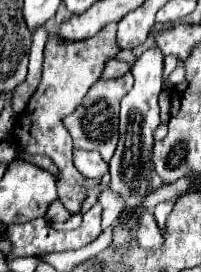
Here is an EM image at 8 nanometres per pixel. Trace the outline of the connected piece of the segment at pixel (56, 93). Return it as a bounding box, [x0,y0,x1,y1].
[18,24,120,214]

